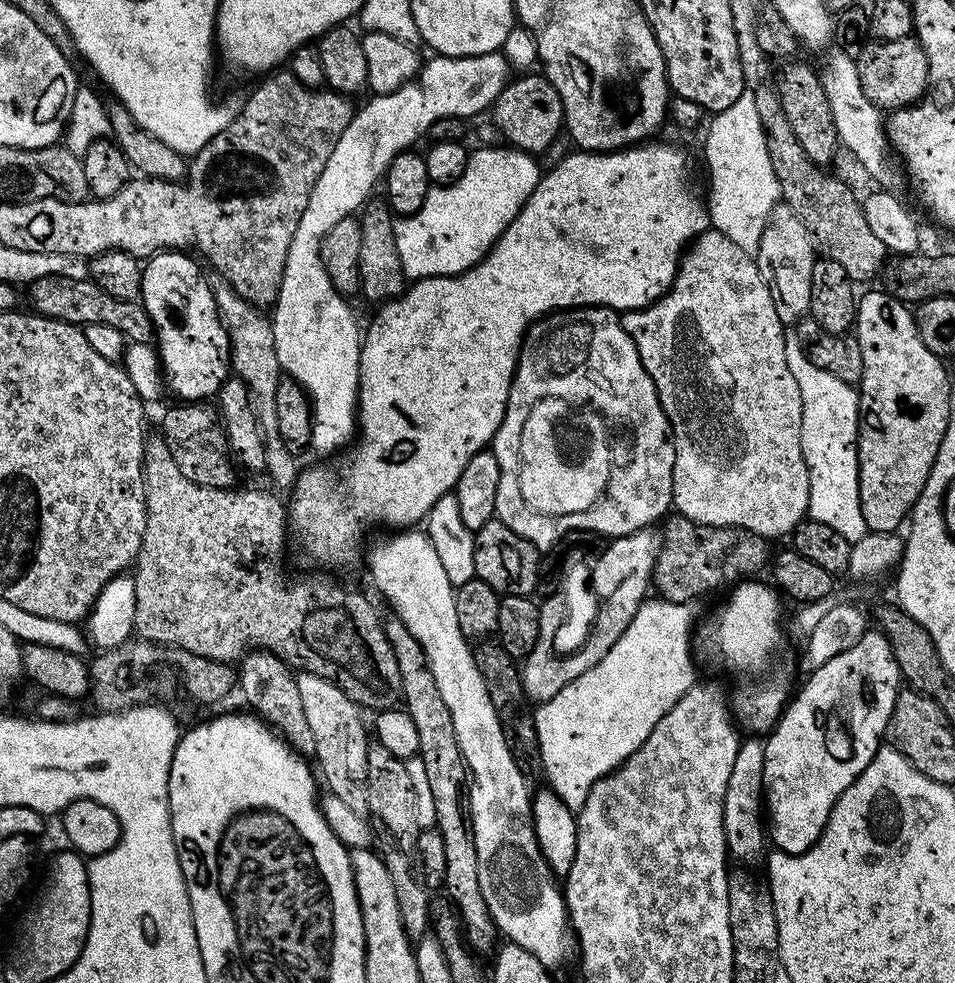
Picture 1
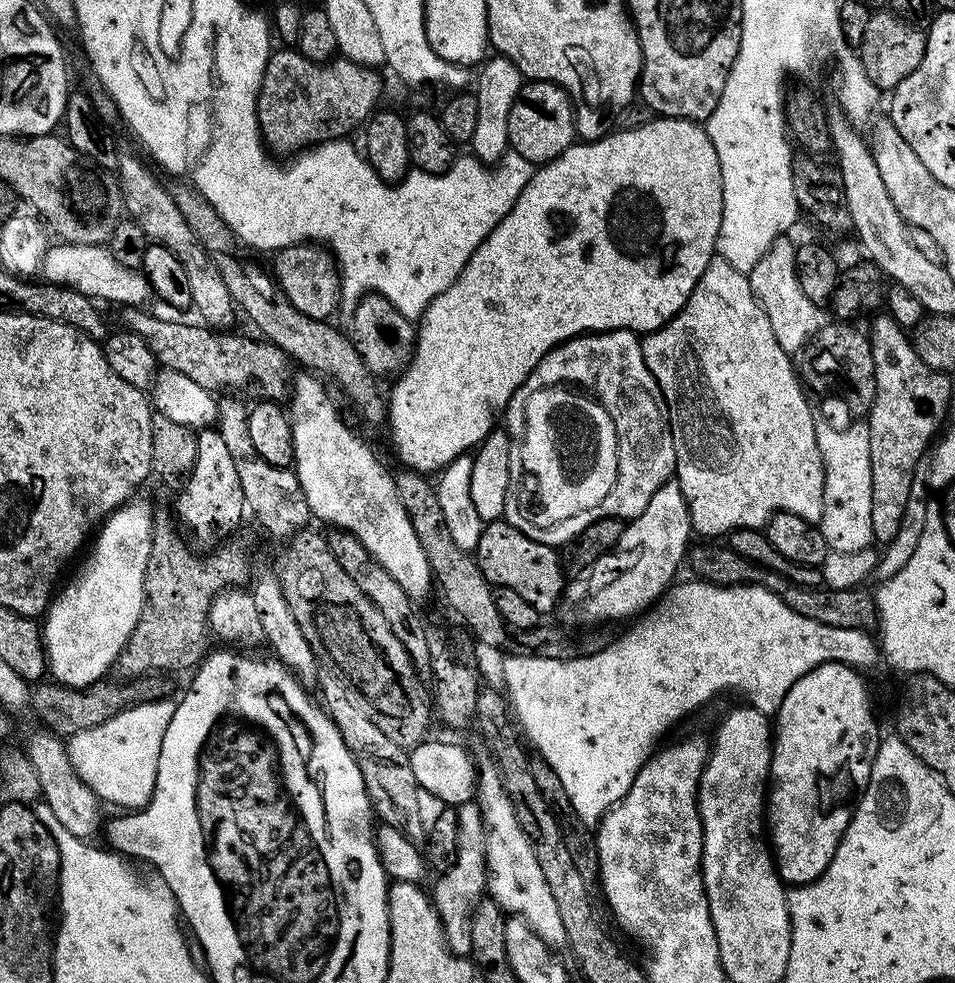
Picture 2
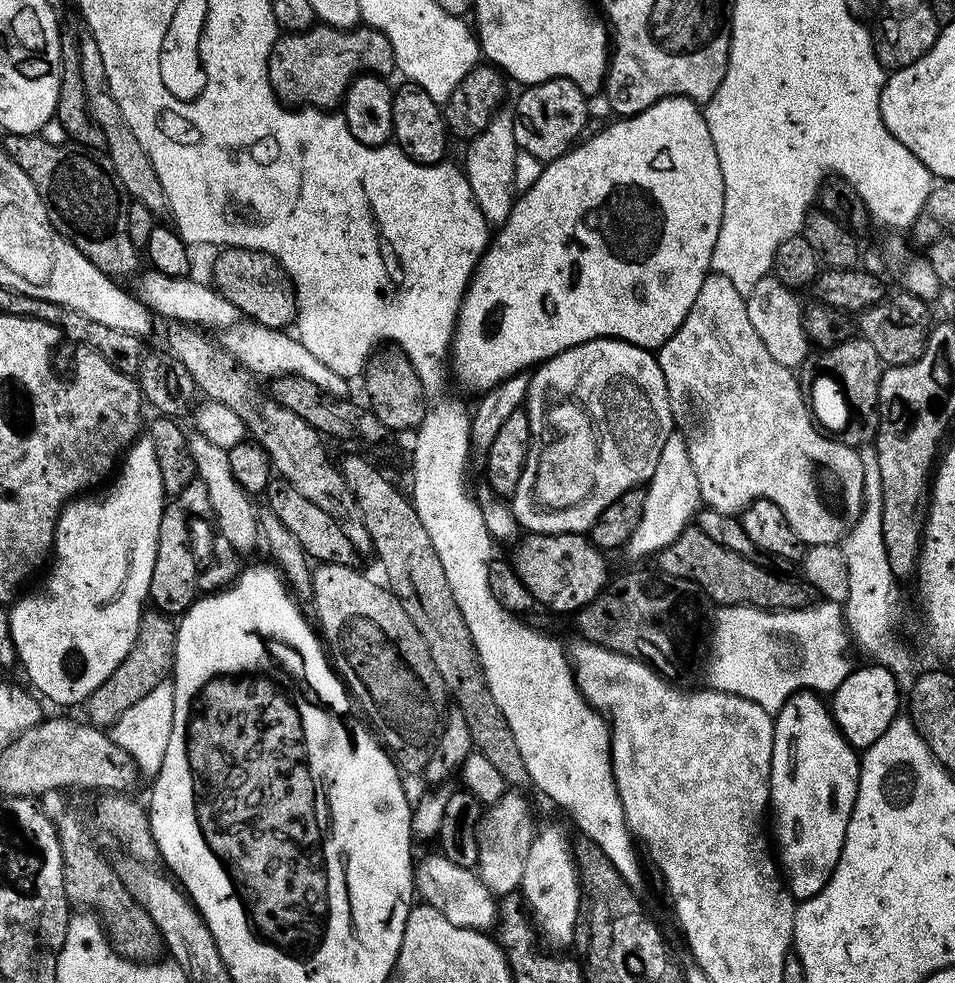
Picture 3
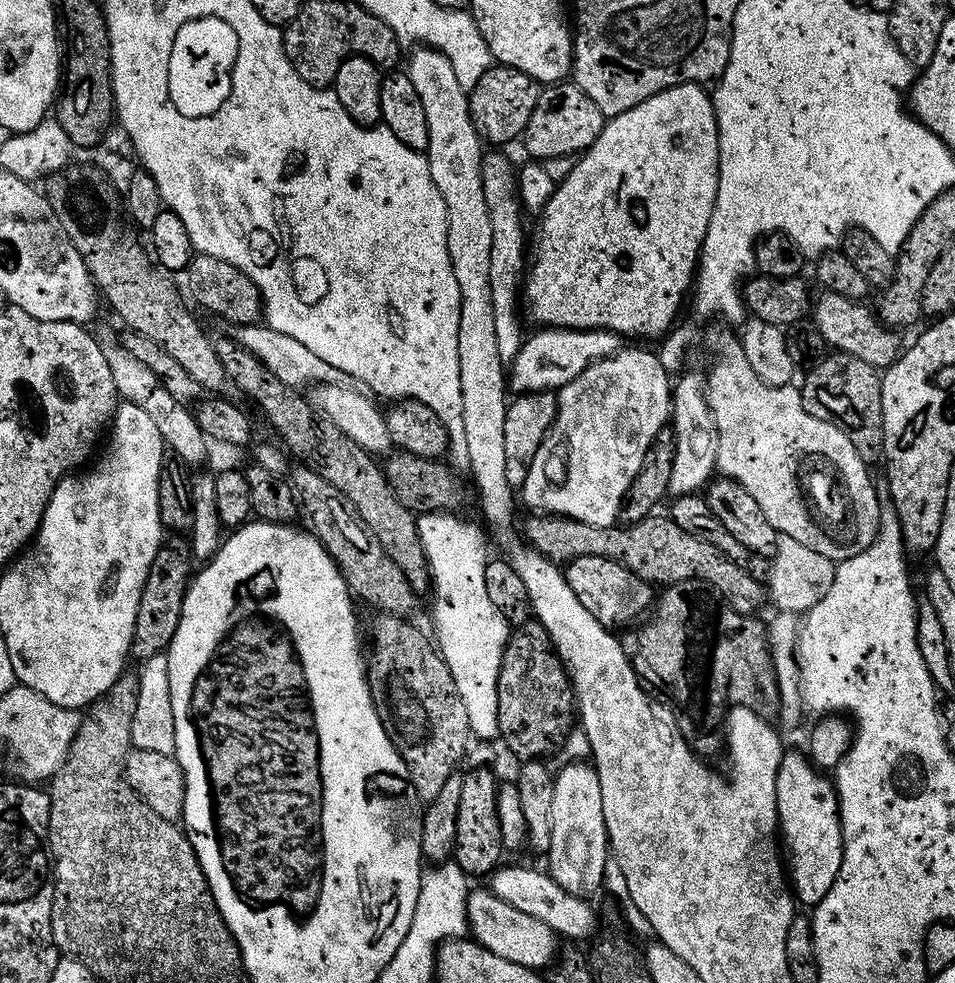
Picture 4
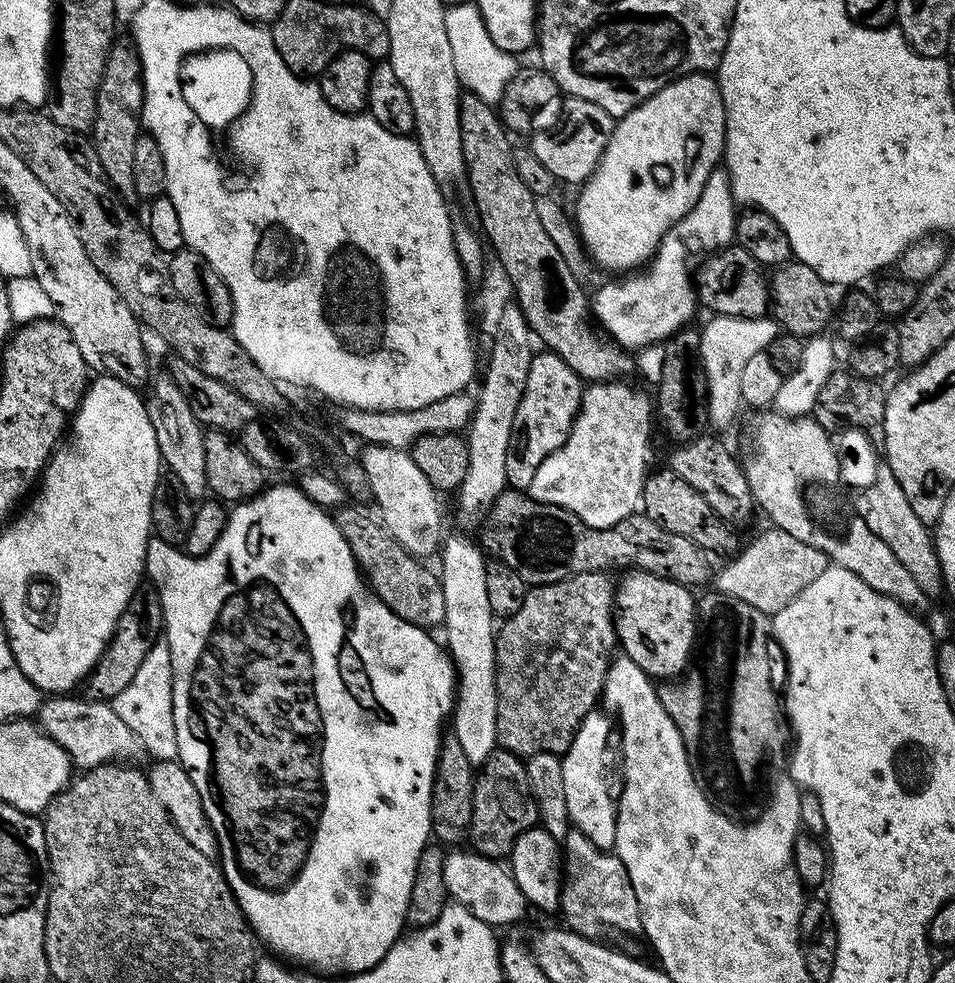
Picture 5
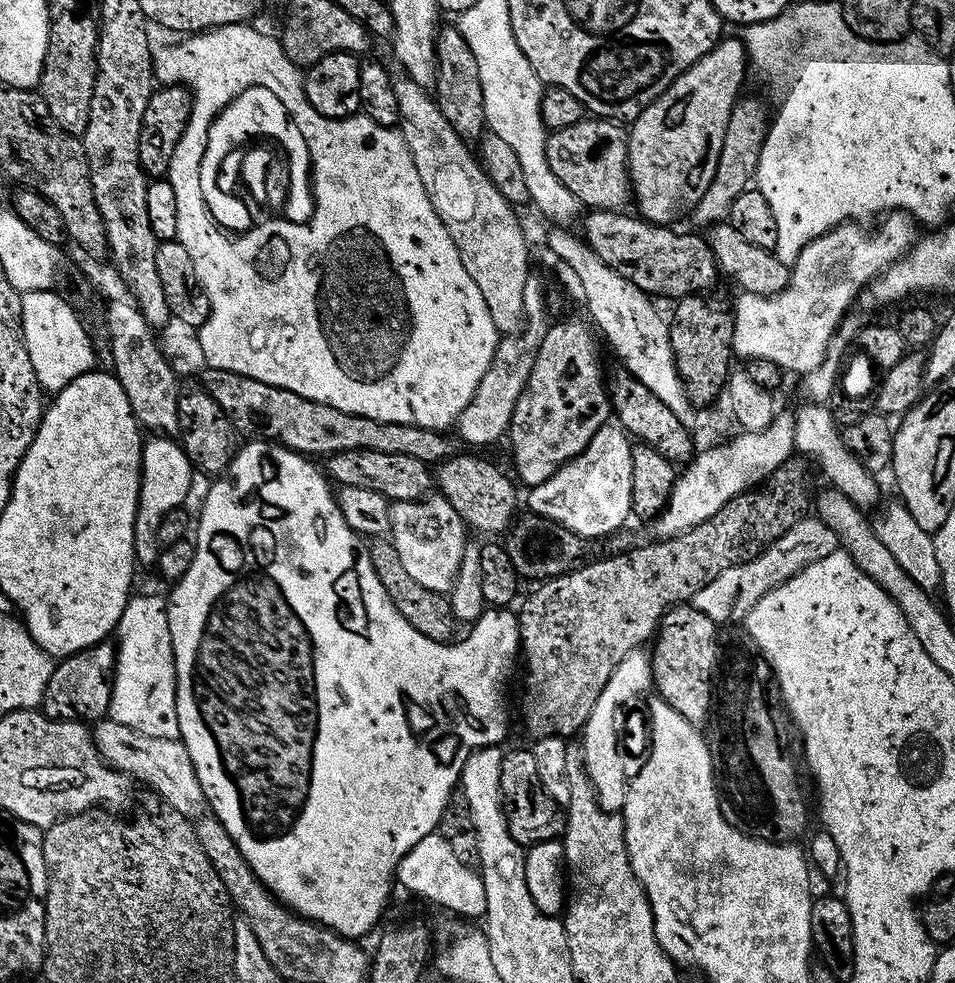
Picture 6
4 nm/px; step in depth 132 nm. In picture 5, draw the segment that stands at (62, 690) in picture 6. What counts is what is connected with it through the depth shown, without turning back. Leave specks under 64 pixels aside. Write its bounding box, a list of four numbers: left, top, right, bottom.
[86,590,165,702]

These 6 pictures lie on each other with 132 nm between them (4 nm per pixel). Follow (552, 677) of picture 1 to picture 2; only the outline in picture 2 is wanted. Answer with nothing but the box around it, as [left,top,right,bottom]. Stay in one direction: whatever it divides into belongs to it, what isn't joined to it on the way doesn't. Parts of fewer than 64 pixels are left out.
[582,484,692,624]

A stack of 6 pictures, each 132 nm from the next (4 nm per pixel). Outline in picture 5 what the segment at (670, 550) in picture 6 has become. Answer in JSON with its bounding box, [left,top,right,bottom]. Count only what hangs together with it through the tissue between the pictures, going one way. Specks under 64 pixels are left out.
[496,572,618,758]

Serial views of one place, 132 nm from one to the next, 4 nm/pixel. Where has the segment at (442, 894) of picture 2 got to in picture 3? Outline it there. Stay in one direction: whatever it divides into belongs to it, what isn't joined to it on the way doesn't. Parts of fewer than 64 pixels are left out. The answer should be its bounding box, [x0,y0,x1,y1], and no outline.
[475,790,538,897]

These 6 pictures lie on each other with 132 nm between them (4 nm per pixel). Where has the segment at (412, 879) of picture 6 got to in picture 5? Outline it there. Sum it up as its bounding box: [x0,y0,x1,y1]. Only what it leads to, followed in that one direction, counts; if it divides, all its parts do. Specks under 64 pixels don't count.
[444,850,526,926]

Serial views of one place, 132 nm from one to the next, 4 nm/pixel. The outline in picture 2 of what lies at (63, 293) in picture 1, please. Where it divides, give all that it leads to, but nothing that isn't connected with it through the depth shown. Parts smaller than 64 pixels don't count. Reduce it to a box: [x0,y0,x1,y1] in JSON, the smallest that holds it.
[120,306,294,402]

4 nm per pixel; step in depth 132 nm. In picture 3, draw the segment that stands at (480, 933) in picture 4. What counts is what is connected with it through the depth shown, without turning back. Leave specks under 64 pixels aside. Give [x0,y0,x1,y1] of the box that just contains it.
[414,854,498,930]

